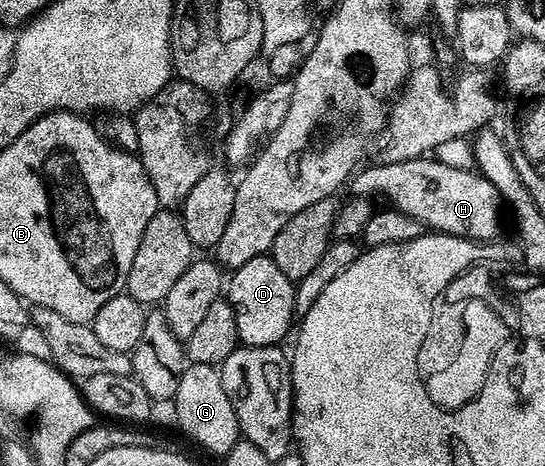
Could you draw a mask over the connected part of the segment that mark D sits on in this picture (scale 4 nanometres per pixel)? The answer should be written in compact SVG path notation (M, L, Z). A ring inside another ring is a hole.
M261 254L244 264L233 267L224 294L236 312L236 332L243 346L277 346L286 333L291 333L296 322L294 308L294 287L280 268L276 268L274 259Z

